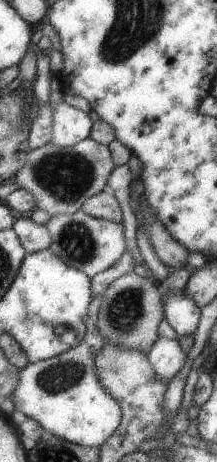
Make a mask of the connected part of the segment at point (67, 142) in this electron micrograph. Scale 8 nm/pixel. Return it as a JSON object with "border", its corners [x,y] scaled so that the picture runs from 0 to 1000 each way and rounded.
{"border":[[[290,219],[244,242],[230,307],[272,318],[332,316],[406,297],[424,275],[429,264],[401,242]]]}

